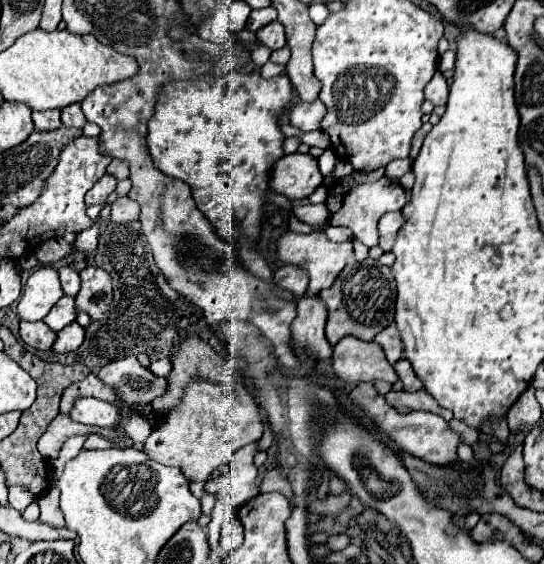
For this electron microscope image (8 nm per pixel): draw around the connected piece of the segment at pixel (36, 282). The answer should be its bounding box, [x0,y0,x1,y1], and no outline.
[17,267,63,321]

